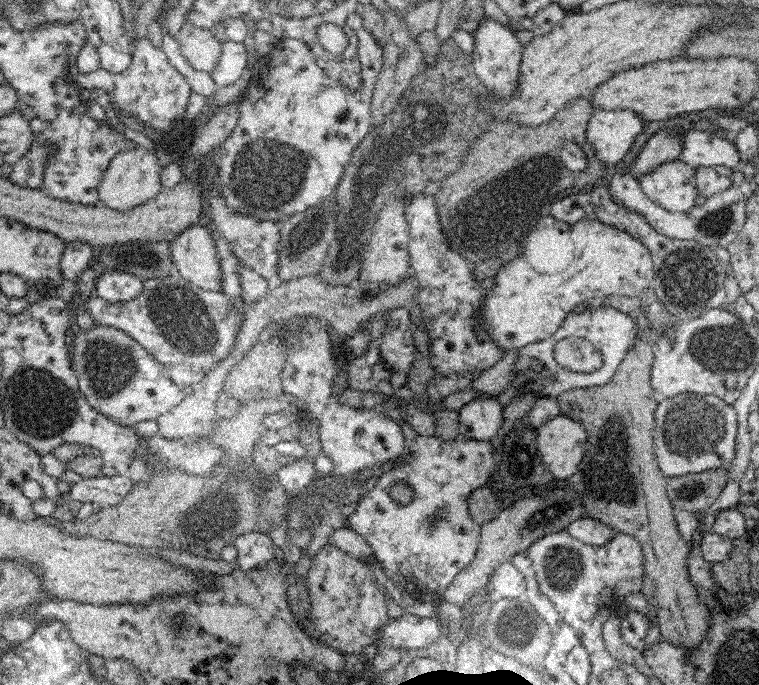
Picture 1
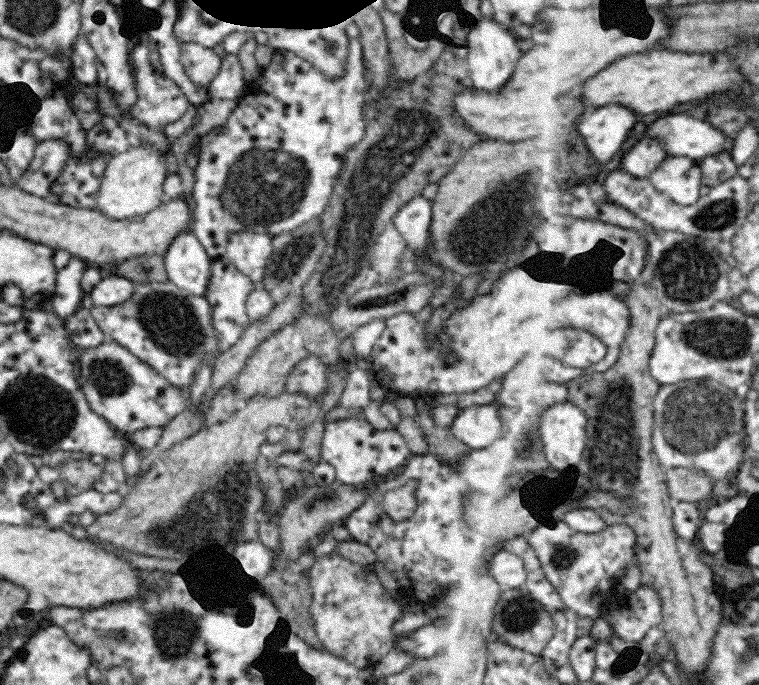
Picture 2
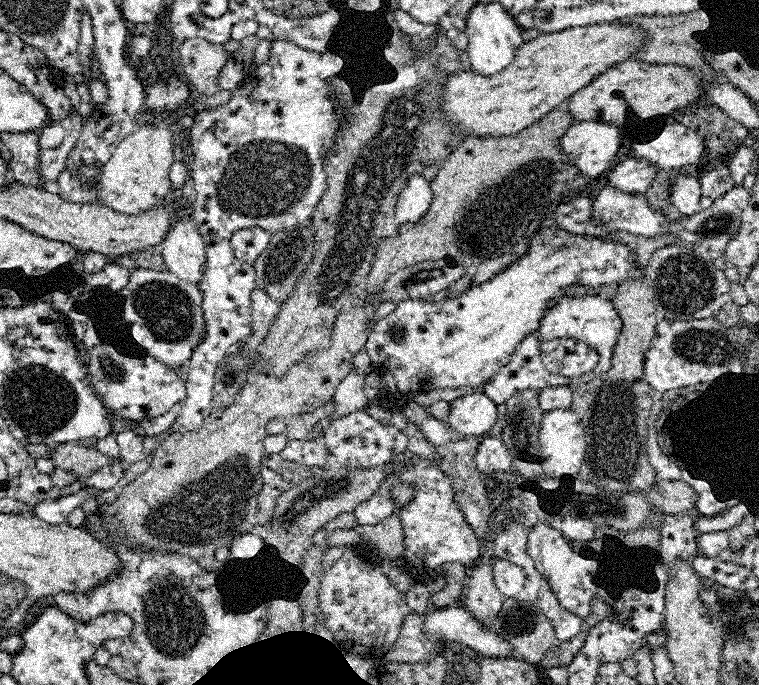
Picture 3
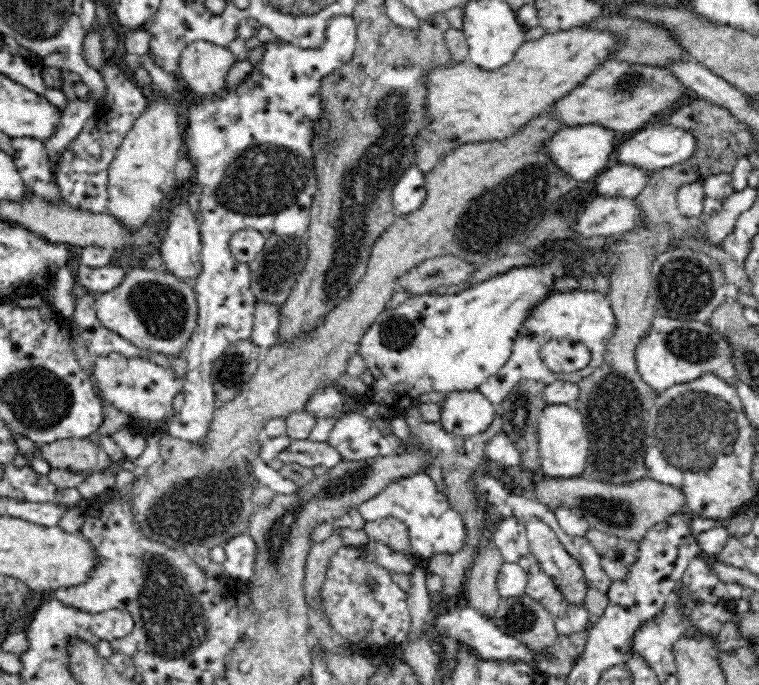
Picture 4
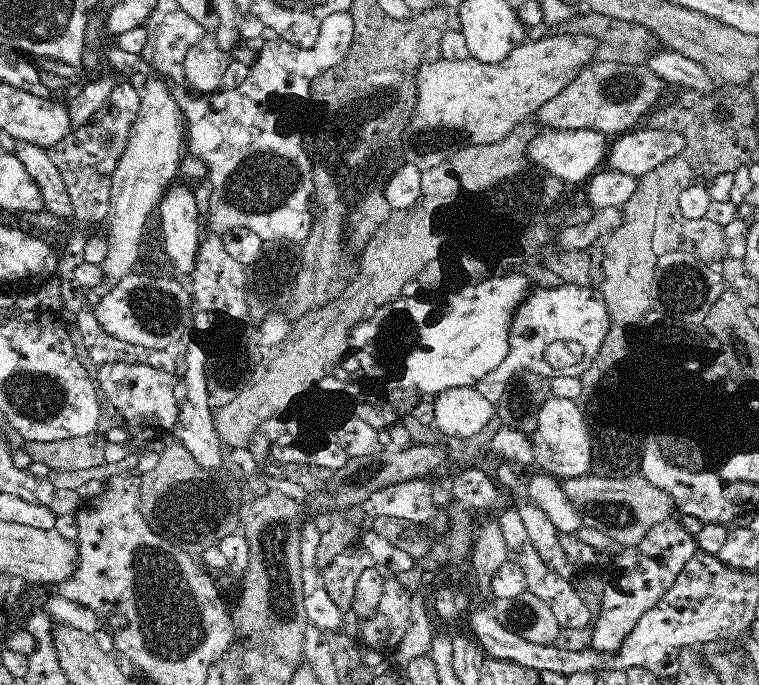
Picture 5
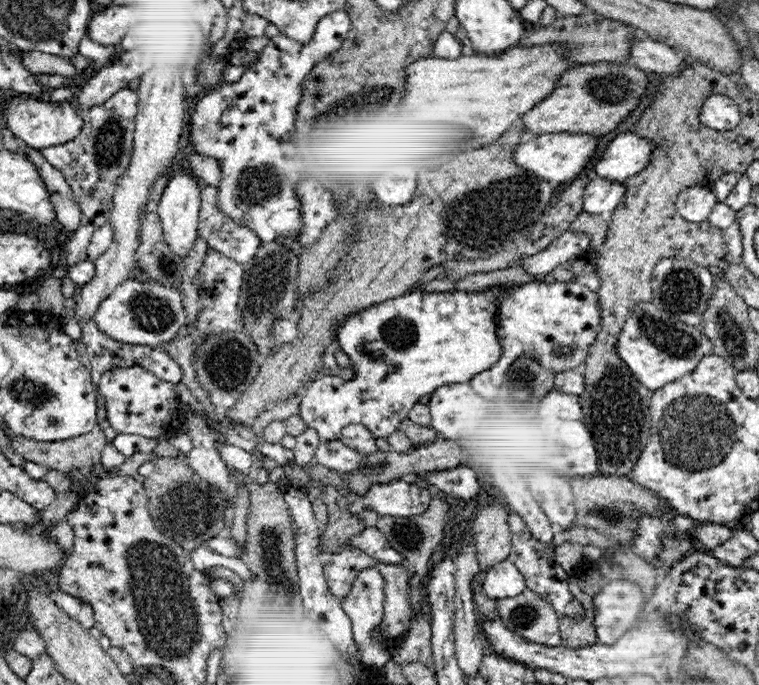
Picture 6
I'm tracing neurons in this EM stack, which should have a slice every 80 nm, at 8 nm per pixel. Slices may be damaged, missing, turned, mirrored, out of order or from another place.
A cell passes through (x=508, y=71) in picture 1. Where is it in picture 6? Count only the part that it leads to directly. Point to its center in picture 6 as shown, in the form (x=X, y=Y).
(x=493, y=26)

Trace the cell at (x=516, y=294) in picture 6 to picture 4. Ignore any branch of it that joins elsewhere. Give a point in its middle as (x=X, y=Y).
(x=582, y=315)

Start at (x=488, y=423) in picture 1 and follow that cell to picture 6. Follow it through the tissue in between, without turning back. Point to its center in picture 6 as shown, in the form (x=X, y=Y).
(x=457, y=412)

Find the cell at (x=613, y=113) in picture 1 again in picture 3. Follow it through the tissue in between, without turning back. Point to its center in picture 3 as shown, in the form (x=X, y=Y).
(x=593, y=145)

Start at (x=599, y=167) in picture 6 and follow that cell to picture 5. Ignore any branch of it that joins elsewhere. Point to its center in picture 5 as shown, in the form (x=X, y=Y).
(x=636, y=153)

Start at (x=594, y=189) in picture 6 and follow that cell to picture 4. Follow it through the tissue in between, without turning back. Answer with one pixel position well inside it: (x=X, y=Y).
(x=622, y=181)

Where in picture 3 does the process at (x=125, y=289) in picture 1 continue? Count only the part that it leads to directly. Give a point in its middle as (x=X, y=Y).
(x=114, y=277)

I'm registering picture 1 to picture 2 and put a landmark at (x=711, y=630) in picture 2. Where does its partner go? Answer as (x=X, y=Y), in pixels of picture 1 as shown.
(x=709, y=640)

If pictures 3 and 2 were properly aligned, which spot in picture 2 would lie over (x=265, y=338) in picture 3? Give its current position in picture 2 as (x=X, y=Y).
(x=263, y=348)

